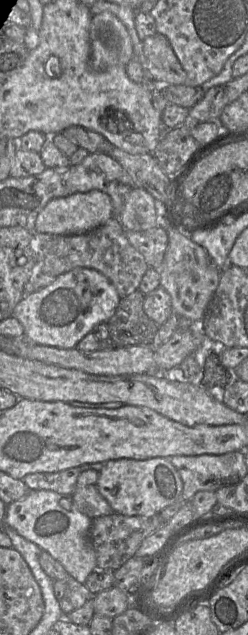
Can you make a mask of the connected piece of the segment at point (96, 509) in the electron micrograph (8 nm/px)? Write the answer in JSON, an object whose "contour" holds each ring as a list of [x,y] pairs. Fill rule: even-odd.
{"contour":[[[95,470],[82,472],[77,478],[74,493],[71,496],[76,508],[91,519],[114,513],[97,489],[98,476],[99,472]]]}

